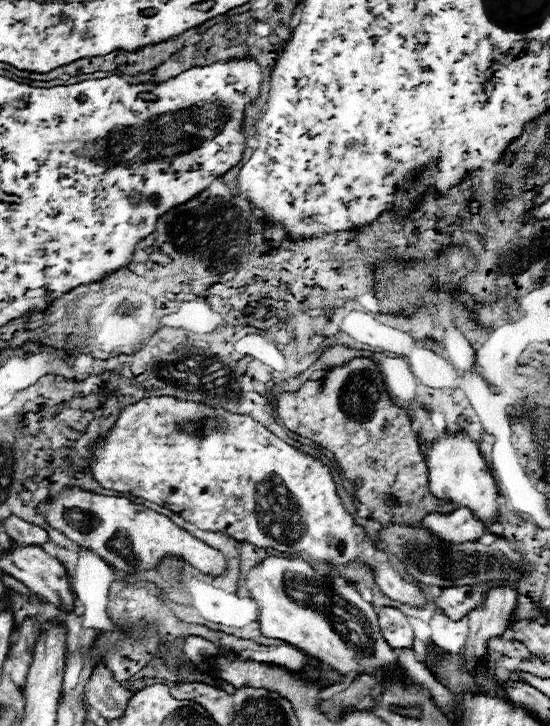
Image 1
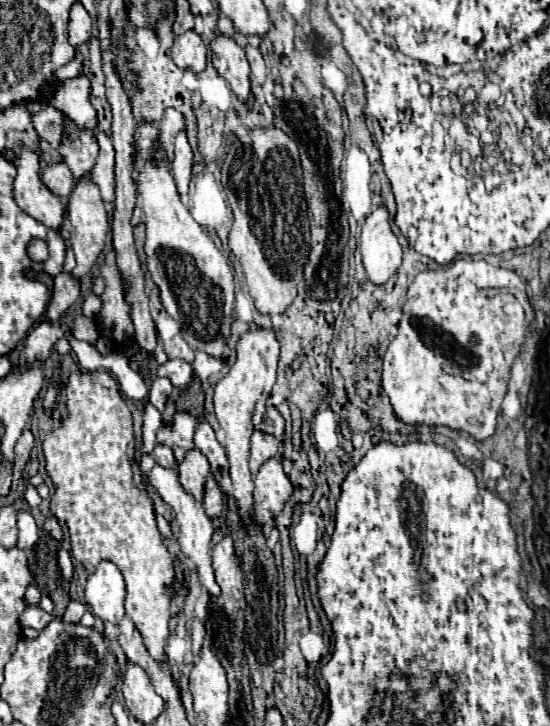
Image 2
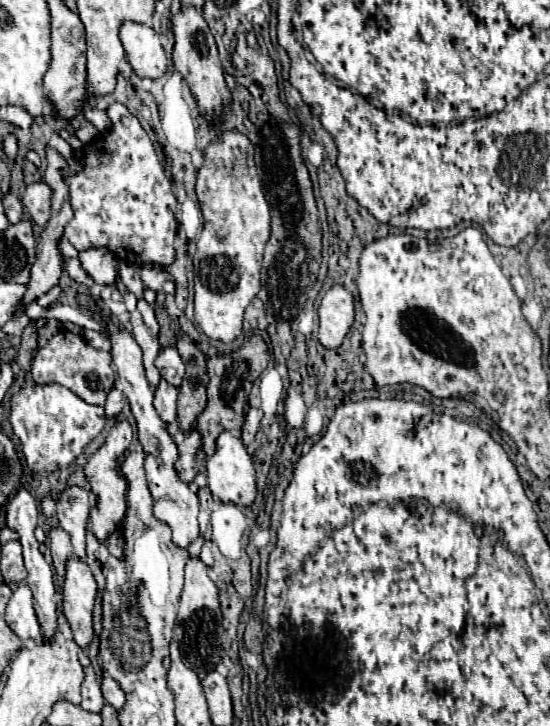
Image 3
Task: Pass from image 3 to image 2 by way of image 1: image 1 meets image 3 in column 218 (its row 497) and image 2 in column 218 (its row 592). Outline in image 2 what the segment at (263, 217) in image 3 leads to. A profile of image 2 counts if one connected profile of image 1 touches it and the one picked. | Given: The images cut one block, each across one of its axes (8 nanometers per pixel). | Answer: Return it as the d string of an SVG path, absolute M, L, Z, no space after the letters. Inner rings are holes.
M256 328L256 330L246 332L236 344L236 364L230 368L228 376L224 376L218 382L214 390L216 418L218 418L220 428L226 432L224 446L228 450L230 478L232 478L230 496L236 500L238 514L246 526L248 526L248 520L252 518L252 490L254 490L254 478L248 470L250 436L266 414L266 400L270 398L270 390L276 382L278 354L280 354L280 346L278 346L274 330Z

